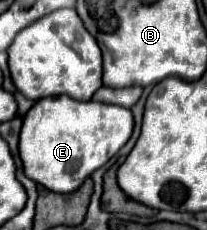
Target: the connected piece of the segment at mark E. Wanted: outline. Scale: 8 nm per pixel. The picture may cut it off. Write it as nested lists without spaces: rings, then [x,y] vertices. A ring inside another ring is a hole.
[[[70,96],[42,98],[22,118],[18,150],[24,172],[52,192],[74,192],[128,142],[132,128],[132,112],[124,106],[108,106],[94,100],[78,102]]]

